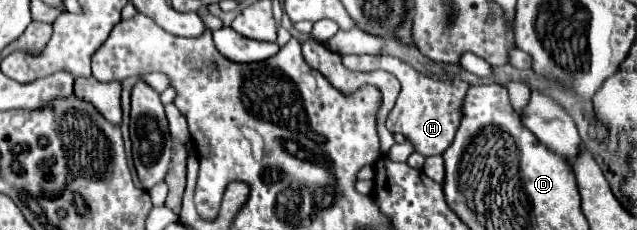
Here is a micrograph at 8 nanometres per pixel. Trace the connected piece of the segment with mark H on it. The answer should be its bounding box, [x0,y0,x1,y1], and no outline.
[343,54,469,156]

